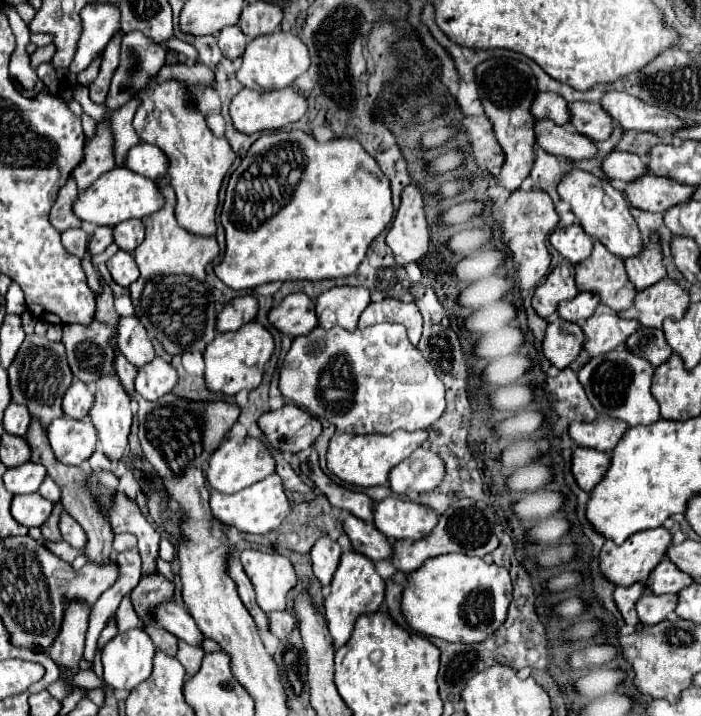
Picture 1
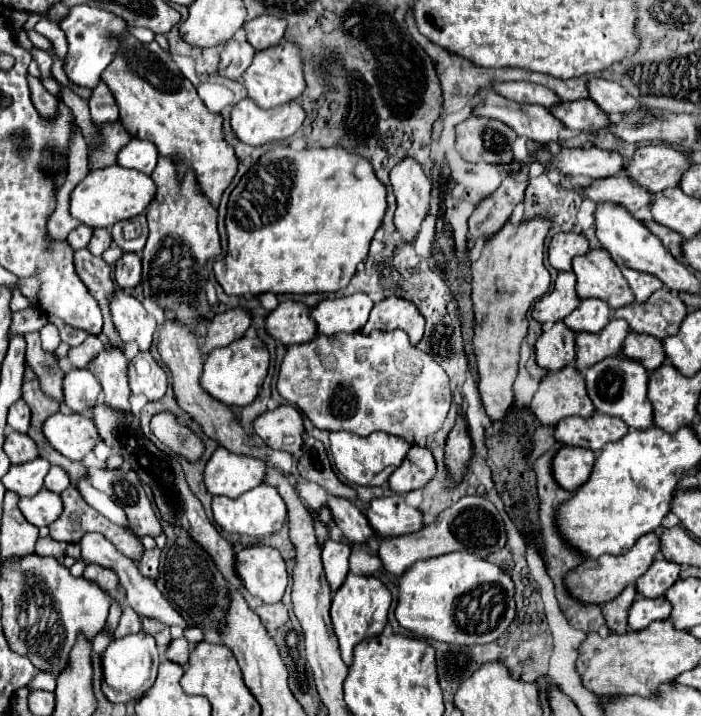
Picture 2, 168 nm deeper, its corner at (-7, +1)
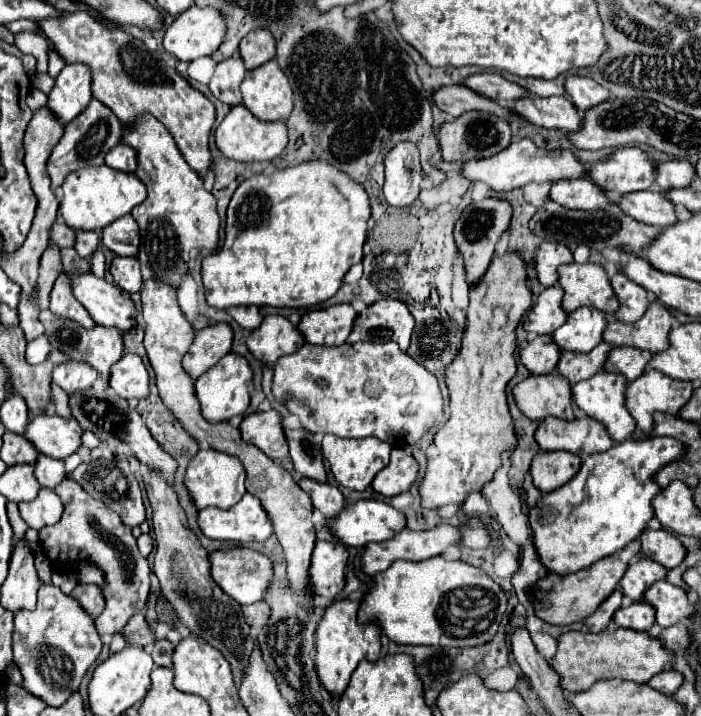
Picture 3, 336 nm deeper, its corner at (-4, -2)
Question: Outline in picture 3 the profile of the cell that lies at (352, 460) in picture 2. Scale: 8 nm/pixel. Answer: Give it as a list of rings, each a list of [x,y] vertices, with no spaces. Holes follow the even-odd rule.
[[[325,435],[323,443],[321,443],[323,455],[331,465],[331,473],[335,477],[335,481],[347,489],[353,491],[363,491],[371,485],[371,481],[375,479],[375,475],[387,467],[389,463],[389,455],[391,455],[391,445],[375,439],[375,437],[367,437],[367,439],[343,439],[337,435]]]

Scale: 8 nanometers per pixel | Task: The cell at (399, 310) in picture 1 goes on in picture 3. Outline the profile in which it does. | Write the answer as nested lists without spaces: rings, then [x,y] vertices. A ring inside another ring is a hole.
[[[383,299],[383,301],[369,305],[357,317],[355,327],[347,341],[349,343],[395,341],[403,351],[407,351],[407,347],[411,343],[413,327],[415,327],[415,319],[403,301]]]

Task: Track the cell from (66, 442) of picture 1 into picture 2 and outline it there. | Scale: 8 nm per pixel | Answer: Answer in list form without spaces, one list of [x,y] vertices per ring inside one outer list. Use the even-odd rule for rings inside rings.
[[[52,414],[42,432],[48,444],[70,460],[82,460],[98,442],[96,426],[84,414]]]

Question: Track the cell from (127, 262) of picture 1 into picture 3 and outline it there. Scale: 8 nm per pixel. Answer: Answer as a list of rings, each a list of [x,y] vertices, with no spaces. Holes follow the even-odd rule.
[[[115,257],[109,267],[115,285],[119,285],[127,293],[135,293],[141,289],[141,269],[137,257]]]

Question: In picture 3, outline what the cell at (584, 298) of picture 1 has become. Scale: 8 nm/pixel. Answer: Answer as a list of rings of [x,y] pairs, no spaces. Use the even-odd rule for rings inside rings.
[[[579,307],[577,311],[569,313],[567,323],[553,333],[555,343],[563,351],[591,351],[603,335],[607,327],[607,313],[595,307]]]

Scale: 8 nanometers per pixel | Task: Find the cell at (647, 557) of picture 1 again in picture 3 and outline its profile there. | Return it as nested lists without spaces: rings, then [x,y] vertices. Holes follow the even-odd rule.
[[[635,539],[625,549],[621,549],[619,553],[613,553],[605,559],[599,559],[597,563],[593,563],[593,565],[577,571],[577,573],[571,573],[571,575],[565,575],[565,577],[557,575],[557,573],[549,573],[533,589],[537,615],[551,625],[571,625],[571,623],[587,619],[615,591],[617,583],[623,579],[623,575],[629,567],[631,559],[637,557],[639,551],[641,551],[641,541]]]

